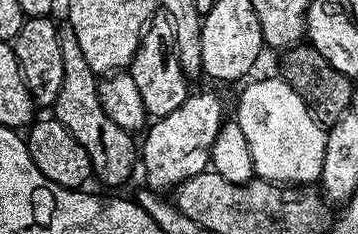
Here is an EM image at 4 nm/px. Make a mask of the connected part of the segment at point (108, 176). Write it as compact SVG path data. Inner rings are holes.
M66 22L59 24L59 41L61 42L61 62L63 63L63 81L61 94L57 94L53 105L53 116L85 146L85 154L89 154L91 171L94 179L108 184L108 189L115 190L131 175L137 172L137 140L132 133L121 130L105 110L101 110L99 97L99 80L97 73L85 62L85 54L81 51L81 42L77 42L77 34L73 26Z

